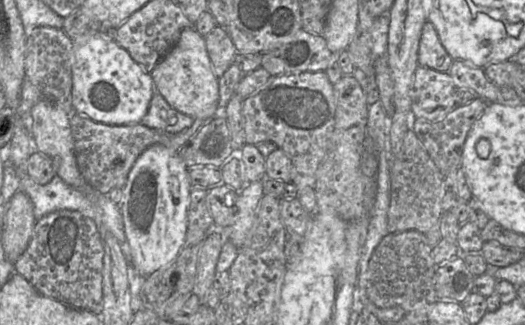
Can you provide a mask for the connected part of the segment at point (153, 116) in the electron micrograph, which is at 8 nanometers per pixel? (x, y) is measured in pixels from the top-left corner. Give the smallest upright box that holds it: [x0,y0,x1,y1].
[140,86,194,133]

